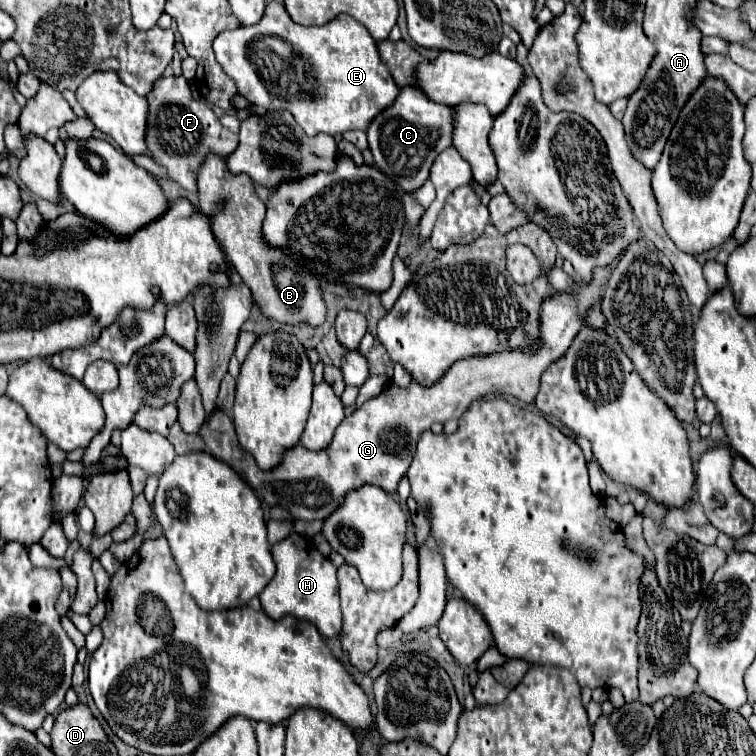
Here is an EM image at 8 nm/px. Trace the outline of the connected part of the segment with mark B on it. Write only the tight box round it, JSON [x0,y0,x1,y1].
[197,152,325,324]

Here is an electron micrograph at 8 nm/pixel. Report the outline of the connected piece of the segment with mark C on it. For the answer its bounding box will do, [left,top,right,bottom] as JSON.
[369,86,453,192]

